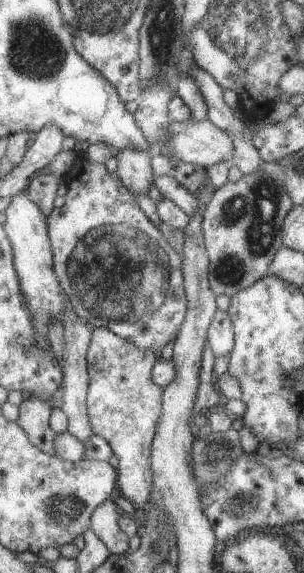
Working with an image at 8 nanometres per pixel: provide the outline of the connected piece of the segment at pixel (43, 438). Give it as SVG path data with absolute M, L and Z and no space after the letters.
M36 394L24 396L19 405L20 420L17 422L26 430L32 444L48 454L56 456L56 433L50 428L52 404Z

